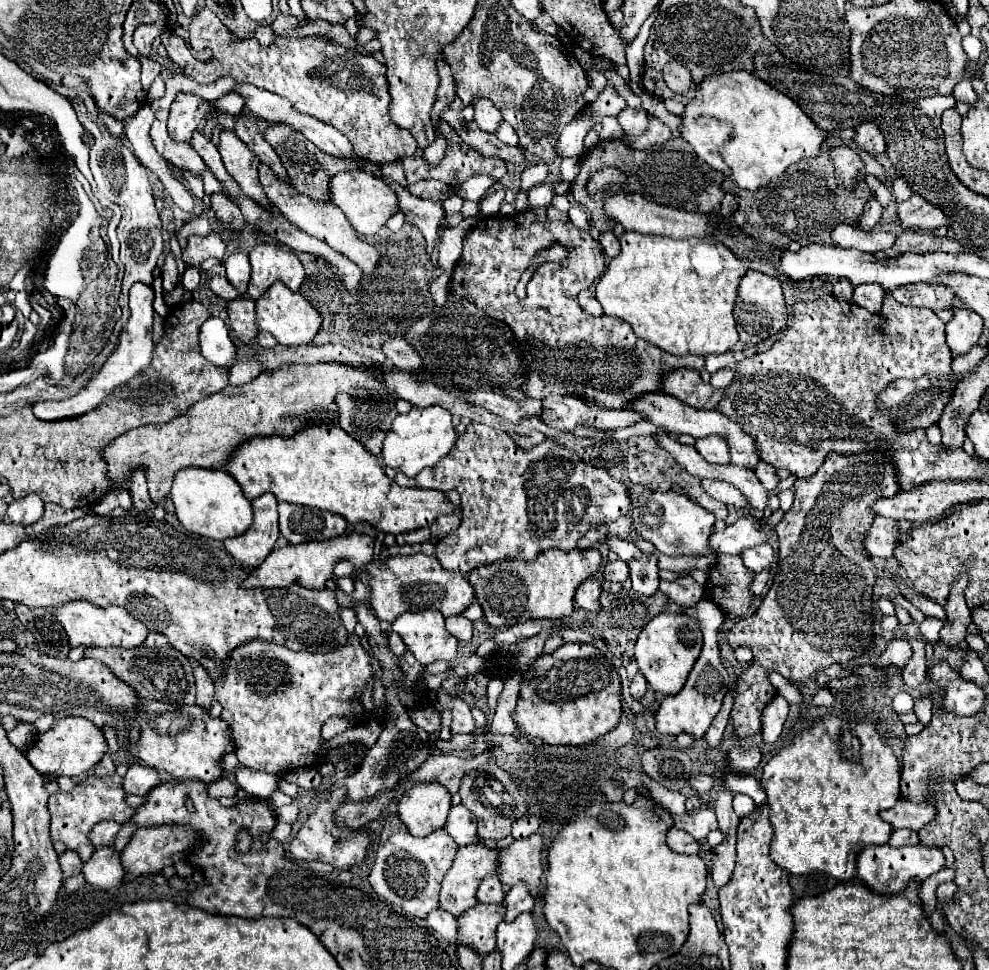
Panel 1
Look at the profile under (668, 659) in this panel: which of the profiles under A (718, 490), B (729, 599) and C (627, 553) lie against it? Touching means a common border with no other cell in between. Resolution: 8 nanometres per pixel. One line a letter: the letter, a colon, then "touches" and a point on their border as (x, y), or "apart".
A: apart
B: apart
C: apart

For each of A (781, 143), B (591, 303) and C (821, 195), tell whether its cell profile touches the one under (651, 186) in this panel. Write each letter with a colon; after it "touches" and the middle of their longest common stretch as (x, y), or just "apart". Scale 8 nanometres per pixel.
A: touches (699, 158)
B: apart
C: touches (722, 185)

